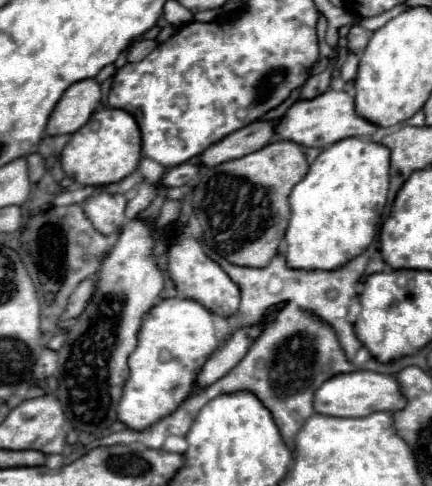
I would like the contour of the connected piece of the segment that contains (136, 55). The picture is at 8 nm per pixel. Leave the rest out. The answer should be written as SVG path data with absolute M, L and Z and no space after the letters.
M142 39L142 41L138 41L138 43L134 43L134 45L128 47L126 59L128 59L130 63L142 61L142 59L144 59L152 49L156 49L156 47L158 47L158 41L156 41L156 39Z

